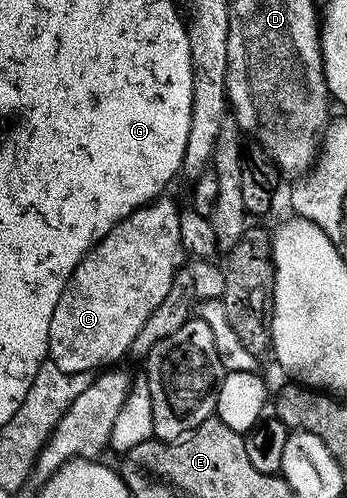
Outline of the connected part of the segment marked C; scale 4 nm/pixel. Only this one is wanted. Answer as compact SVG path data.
M158 197L143 207L137 207L123 221L119 221L79 261L71 273L55 313L51 313L49 330L49 358L63 373L96 372L109 369L130 352L139 329L151 317L171 289L173 273L179 266L177 255L182 254L179 221L181 211L171 200Z

